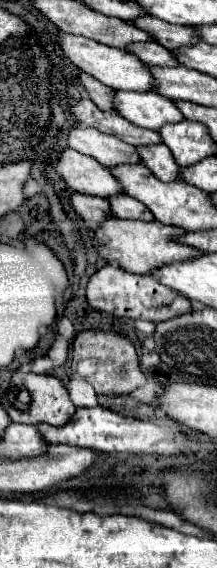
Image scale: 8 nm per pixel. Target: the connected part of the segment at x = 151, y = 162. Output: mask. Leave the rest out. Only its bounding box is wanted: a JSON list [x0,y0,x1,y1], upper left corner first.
[138,145,182,181]

